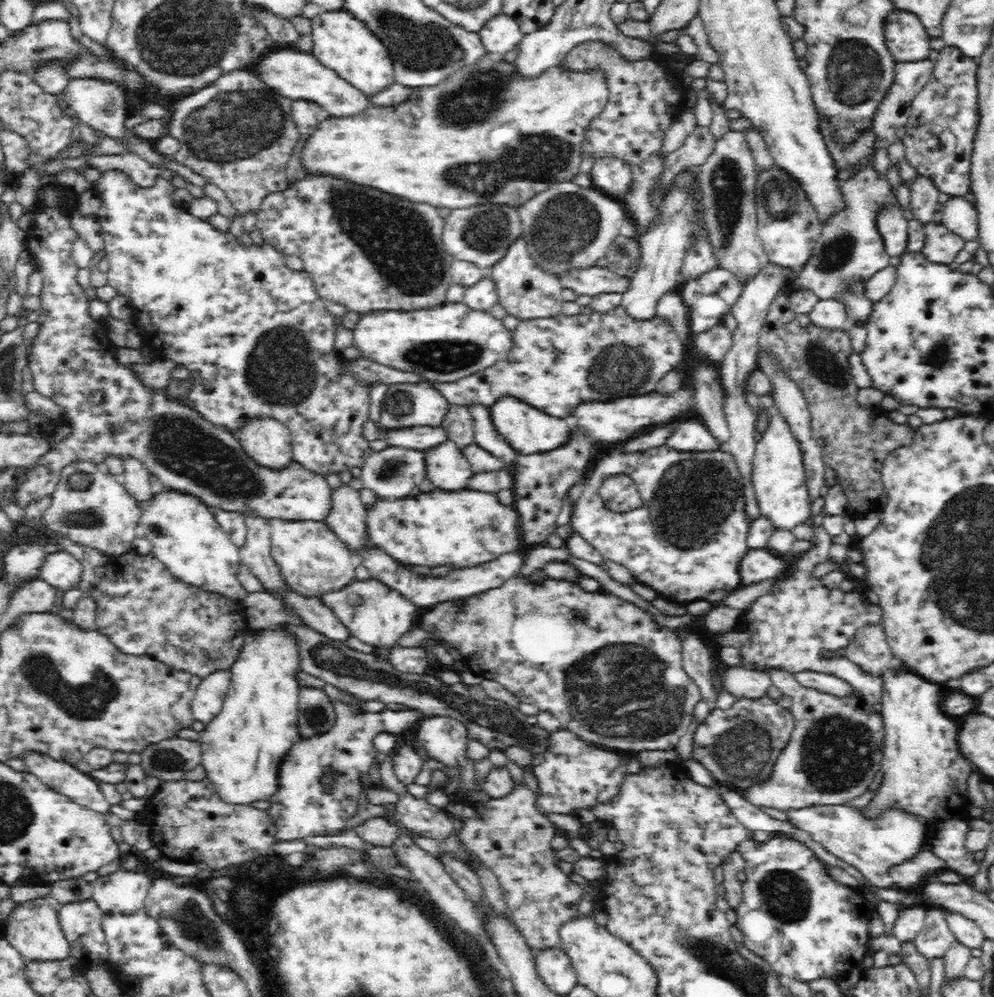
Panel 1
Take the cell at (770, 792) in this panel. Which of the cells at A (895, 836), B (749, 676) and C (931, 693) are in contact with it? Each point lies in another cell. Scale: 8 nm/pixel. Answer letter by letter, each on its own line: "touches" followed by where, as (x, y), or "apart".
A: touches (813, 804)
B: touches (770, 677)
C: touches (883, 740)

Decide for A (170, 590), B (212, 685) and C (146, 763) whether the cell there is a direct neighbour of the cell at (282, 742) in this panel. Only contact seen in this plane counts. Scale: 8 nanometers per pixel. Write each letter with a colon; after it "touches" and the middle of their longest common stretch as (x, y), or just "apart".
A: touches (237, 652)
B: touches (223, 698)
C: touches (201, 751)

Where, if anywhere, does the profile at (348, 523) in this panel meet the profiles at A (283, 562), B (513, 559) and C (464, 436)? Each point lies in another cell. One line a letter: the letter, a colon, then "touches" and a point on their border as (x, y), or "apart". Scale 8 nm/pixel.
A: touches (339, 537)
B: touches (365, 549)
C: apart

